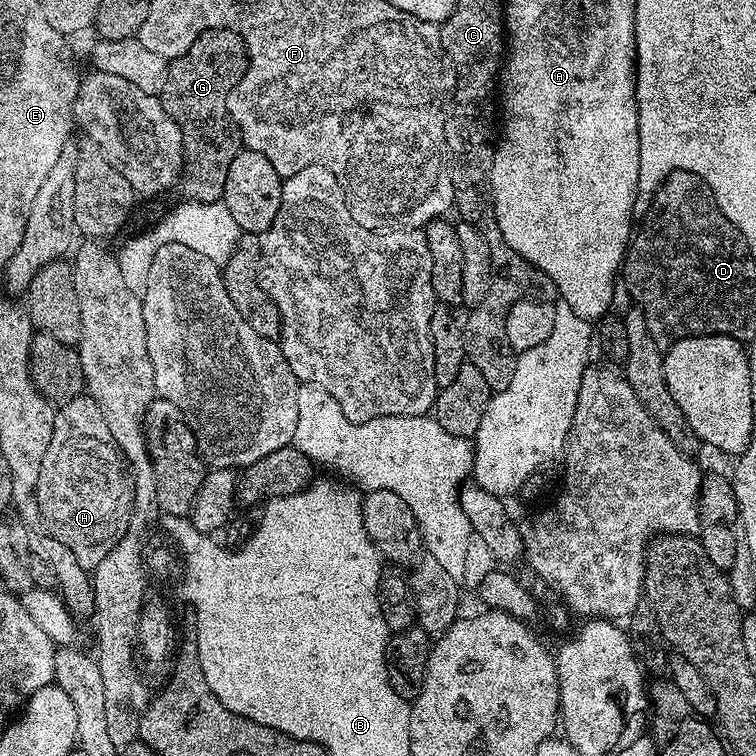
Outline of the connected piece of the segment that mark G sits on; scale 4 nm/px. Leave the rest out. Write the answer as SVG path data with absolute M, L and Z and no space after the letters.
M207 28L190 50L168 65L162 90L158 93L161 106L174 118L182 130L184 171L178 188L189 200L214 202L223 200L226 190L226 173L230 162L242 151L240 132L232 123L228 112L228 95L246 74L248 47L237 32L228 28Z

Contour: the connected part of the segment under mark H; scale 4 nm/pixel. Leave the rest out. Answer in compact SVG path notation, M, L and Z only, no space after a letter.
M81 394L56 408L54 434L50 434L50 446L46 446L46 458L42 458L42 470L38 474L38 506L40 519L47 531L65 543L67 555L84 569L91 570L118 546L126 534L134 502L133 471L124 457L124 451L114 442L110 426L102 418L91 396Z

